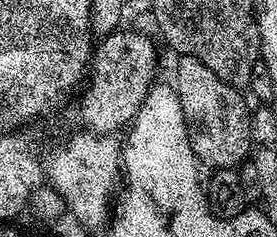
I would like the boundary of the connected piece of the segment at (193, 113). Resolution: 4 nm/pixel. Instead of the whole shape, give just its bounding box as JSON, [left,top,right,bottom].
[172,56,251,169]

